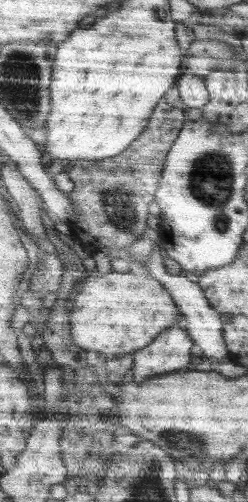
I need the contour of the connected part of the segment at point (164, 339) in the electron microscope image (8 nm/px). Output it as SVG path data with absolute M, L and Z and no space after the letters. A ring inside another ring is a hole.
M177 322L165 330L163 336L159 336L153 342L155 354L153 354L153 346L147 346L147 348L137 351L133 372L139 382L153 378L157 374L181 370L191 364L195 342L186 326L187 324Z

